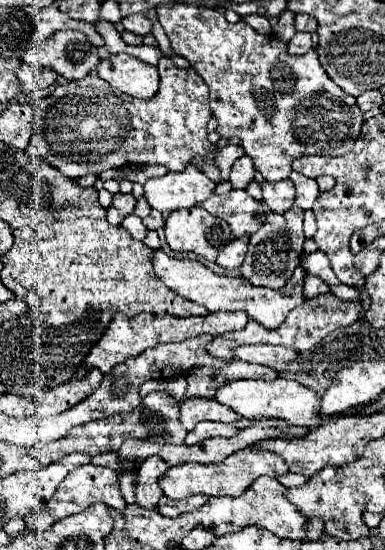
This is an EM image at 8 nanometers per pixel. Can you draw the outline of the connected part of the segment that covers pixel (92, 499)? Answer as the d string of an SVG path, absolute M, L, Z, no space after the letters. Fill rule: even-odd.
M85 464L79 466L77 470L73 470L57 488L57 492L53 494L53 498L45 504L43 510L39 512L31 512L29 516L25 516L25 524L29 530L33 532L43 532L47 530L51 524L55 524L57 520L63 520L71 514L79 514L83 512L87 506L103 502L115 510L123 510L127 504L121 498L121 490L119 490L119 478L117 474L113 474L111 468L103 468L103 466L93 466L93 464Z

